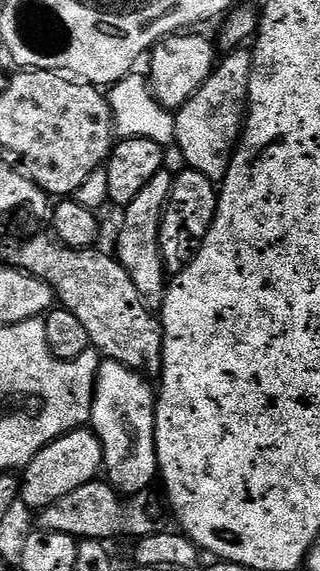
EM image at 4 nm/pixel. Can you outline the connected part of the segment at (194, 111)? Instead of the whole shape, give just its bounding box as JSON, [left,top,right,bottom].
[175,46,253,182]

